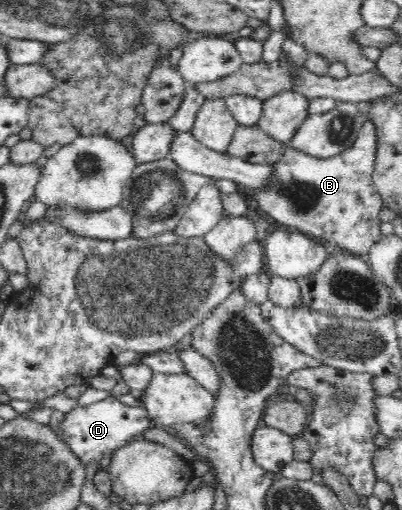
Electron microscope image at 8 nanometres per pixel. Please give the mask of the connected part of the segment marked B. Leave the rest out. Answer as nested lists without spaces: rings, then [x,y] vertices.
[[[367,119],[359,131],[357,140],[353,142],[353,146],[328,160],[315,159],[287,145],[286,154],[283,154],[279,162],[273,165],[273,176],[271,176],[271,182],[267,184],[267,188],[263,188],[263,190],[243,189],[243,191],[257,200],[261,210],[270,214],[282,225],[285,224],[289,230],[299,231],[310,237],[321,238],[323,242],[333,242],[333,244],[340,246],[343,251],[366,257],[371,246],[382,235],[379,225],[382,222],[380,212],[384,207],[384,202],[372,181],[377,149],[375,123],[371,119]]]

